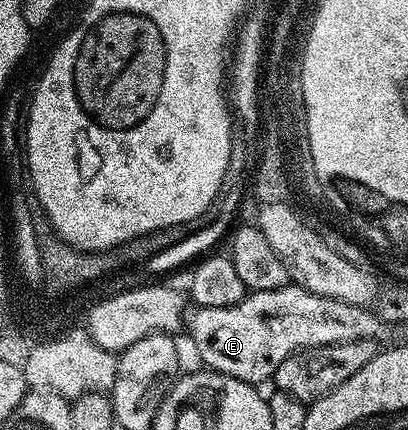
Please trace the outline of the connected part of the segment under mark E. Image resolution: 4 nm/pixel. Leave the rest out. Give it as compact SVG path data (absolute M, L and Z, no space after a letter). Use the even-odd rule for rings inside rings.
M293 284L247 293L228 308L204 306L193 312L195 314L191 313L188 318L188 330L190 326L190 338L201 365L251 384L273 379L276 368L297 350L341 342L364 342L375 337L373 309L316 296Z

